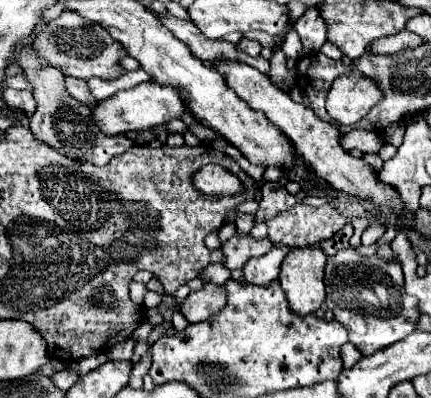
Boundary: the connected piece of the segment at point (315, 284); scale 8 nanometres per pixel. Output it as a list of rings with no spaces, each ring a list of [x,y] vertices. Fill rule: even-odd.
[[[294,248],[286,254],[280,284],[296,316],[314,314],[324,304],[324,264],[326,254],[320,248]]]

